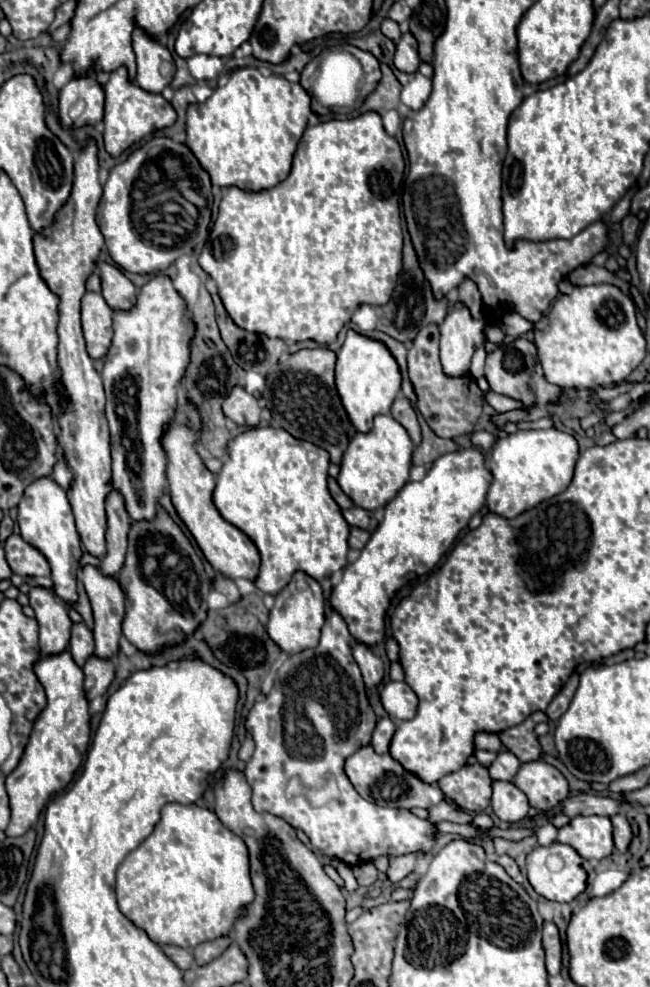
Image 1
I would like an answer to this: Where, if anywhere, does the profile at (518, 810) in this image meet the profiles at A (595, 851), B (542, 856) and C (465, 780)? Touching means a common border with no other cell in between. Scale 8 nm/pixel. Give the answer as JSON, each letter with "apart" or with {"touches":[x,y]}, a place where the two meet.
{"A":"apart","B":"apart","C":{"touches":[491,794]}}

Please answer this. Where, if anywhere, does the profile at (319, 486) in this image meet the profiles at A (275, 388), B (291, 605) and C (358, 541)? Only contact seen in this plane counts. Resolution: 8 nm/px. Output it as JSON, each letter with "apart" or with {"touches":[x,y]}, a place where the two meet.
{"A":{"touches":[302,440]},"B":{"touches":[292,577]},"C":{"touches":[347,541]}}

